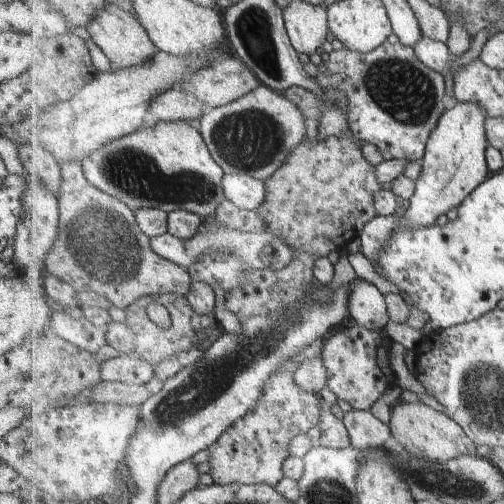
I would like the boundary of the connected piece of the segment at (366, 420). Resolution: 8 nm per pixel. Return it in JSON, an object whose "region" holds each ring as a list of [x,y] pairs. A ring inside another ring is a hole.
{"region":[[[354,409],[345,413],[343,420],[351,434],[352,447],[360,449],[364,453],[369,448],[382,447],[391,438],[390,425],[375,418],[370,411]]]}

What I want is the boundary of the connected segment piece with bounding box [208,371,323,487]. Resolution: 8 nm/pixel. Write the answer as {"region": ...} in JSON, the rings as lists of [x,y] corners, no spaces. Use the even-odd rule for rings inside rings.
{"region":[[[281,371],[269,376],[259,402],[208,448],[209,473],[213,482],[218,485],[241,483],[276,487],[285,477],[284,464],[289,457],[289,444],[297,435],[319,426],[322,411],[319,396],[305,392],[297,384],[294,371]]]}

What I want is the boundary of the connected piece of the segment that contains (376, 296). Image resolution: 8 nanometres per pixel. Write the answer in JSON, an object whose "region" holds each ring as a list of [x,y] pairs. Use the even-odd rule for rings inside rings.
{"region":[[[362,278],[353,283],[352,294],[349,296],[349,314],[358,325],[370,329],[385,331],[392,320],[387,312],[385,295],[379,288]]]}

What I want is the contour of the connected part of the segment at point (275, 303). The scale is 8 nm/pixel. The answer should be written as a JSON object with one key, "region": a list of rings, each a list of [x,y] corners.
{"region":[[[293,85],[284,95],[305,112],[307,136],[293,148],[287,162],[264,182],[267,200],[257,208],[257,212],[265,217],[269,225],[267,231],[283,238],[293,248],[295,258],[281,270],[249,270],[249,282],[226,292],[224,308],[234,315],[241,314],[238,318],[241,324],[255,315],[272,317],[277,310],[284,313],[293,310],[295,302],[305,300],[305,291],[311,289],[313,282],[316,260],[329,256],[331,252],[345,250],[349,242],[360,236],[367,224],[377,217],[373,192],[386,188],[377,178],[376,166],[363,158],[360,142],[353,137],[337,136],[319,140],[319,125],[327,106],[331,104],[333,108],[347,112],[345,92],[323,87],[323,94],[317,94],[303,86]]]}

